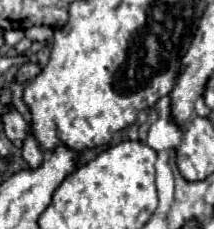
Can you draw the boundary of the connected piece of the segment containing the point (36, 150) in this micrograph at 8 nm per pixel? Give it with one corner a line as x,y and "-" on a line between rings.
32,131
28,133
28,137
26,137
26,141
24,141
22,157
24,157
24,161
26,161
26,167
30,167
30,169
36,169
36,167
44,161
44,157
46,157
46,151
42,151
42,147
40,147
40,143
36,141
36,137
34,137

